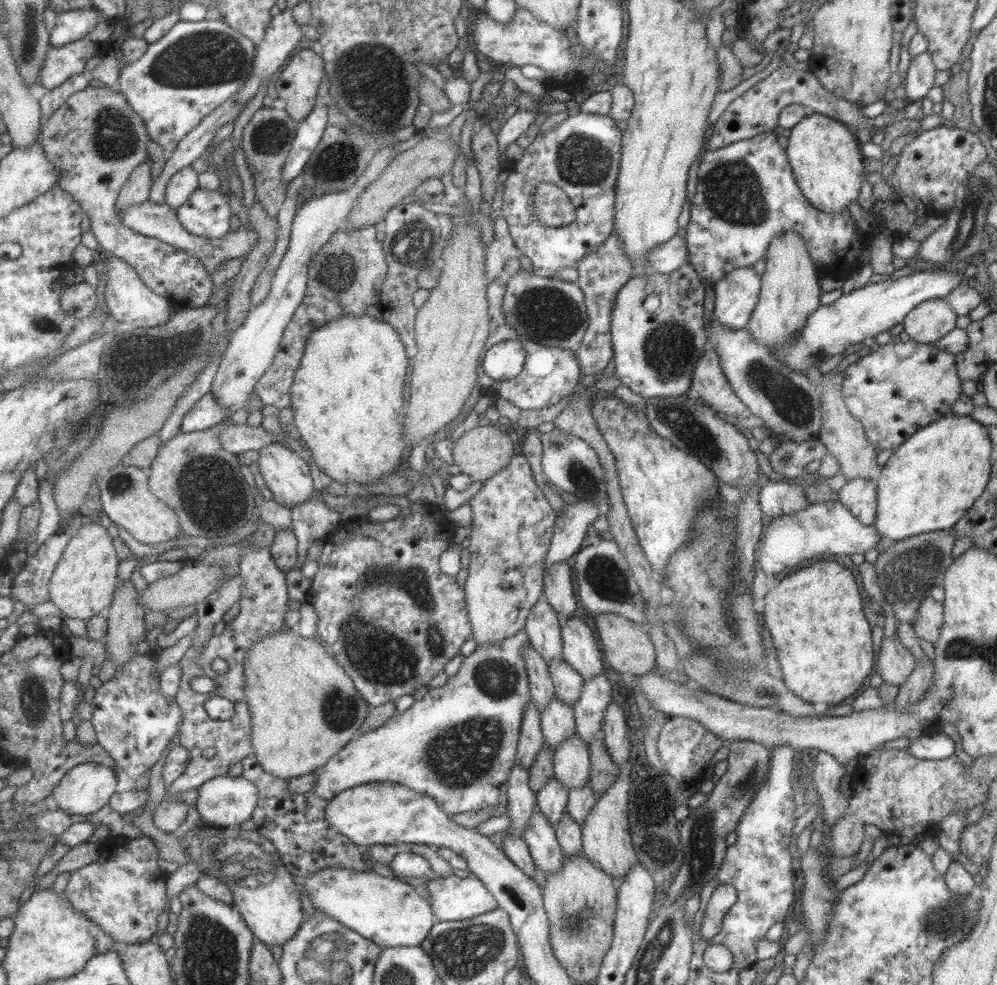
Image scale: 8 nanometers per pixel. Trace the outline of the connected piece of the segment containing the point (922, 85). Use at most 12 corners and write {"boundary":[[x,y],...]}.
{"boundary":[[926,52],[911,58],[905,98],[920,101],[936,71]]}

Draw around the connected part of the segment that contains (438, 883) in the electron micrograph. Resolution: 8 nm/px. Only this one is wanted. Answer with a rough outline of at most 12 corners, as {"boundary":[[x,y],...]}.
{"boundary":[[472,873],[422,887],[436,921],[466,920],[497,903]]}

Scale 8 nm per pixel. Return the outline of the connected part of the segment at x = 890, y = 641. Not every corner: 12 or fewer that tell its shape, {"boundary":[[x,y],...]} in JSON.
{"boundary":[[896,634],[882,638],[875,668],[883,682],[899,687],[915,658]]}

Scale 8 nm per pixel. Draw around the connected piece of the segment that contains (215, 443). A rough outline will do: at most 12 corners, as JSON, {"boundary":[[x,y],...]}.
{"boundary":[[247,407],[163,445],[150,487],[190,538],[260,517],[219,432]]}

